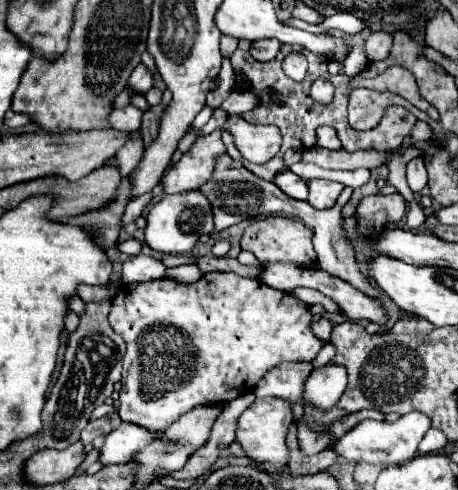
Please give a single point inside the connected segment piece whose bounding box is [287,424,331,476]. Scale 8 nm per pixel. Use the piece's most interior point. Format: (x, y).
(300, 465)

